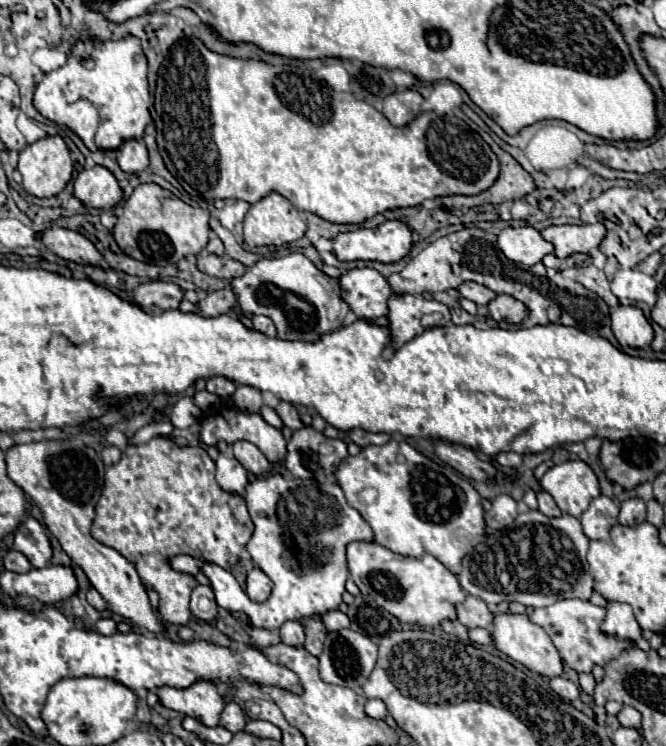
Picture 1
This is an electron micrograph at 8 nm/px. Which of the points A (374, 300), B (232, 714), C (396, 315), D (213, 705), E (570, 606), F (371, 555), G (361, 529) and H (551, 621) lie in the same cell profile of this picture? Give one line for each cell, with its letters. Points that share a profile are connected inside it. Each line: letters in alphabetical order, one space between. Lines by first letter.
A
B
C
D
E H
F
G

